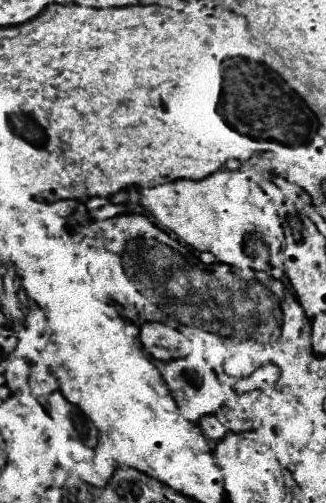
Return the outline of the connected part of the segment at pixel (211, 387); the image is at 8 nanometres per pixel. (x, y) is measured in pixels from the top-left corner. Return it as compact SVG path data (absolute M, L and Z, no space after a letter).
M186 356L180 360L172 360L164 366L164 380L168 390L174 396L176 406L182 410L184 418L190 422L200 422L208 414L216 414L226 404L226 392L222 388L222 382L212 374L212 368L206 362L196 360L194 356Z

